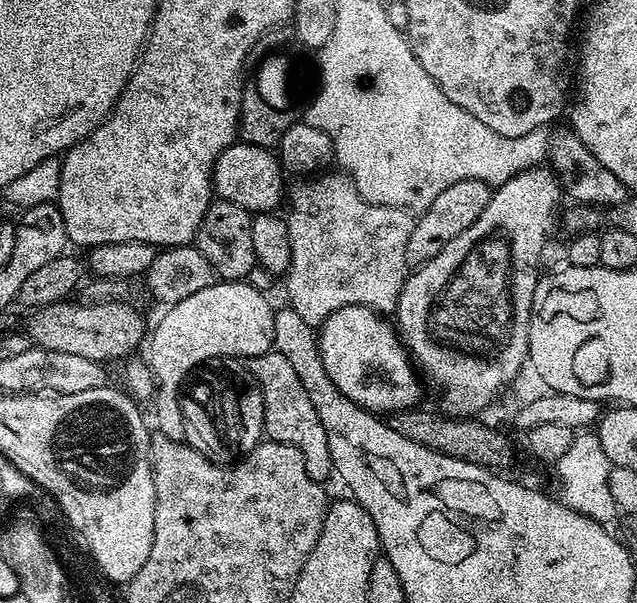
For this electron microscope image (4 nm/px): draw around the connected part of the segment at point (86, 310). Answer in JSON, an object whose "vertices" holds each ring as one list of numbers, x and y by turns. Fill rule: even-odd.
{"vertices":[[122,299,86,301,86,304,63,300,29,314,27,336,35,346,62,351,85,359,109,363,112,359,127,358,146,337,143,317]]}

